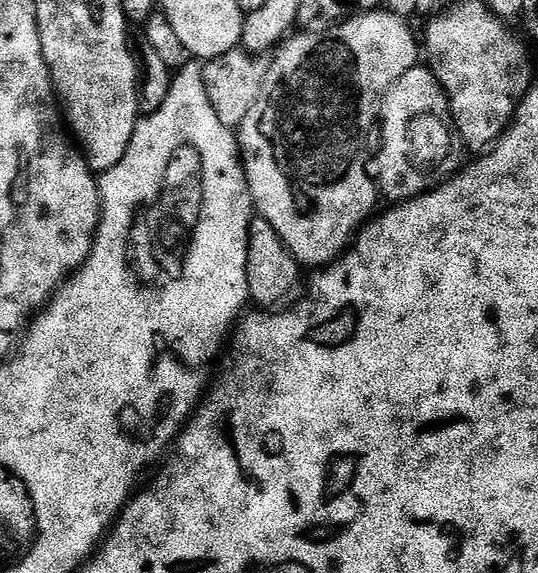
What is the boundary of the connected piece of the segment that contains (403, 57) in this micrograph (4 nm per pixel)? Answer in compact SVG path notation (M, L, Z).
M384 11L361 12L355 16L349 16L347 20L337 23L334 30L300 30L289 35L284 43L275 49L268 64L268 73L261 96L238 129L240 154L255 211L264 220L270 222L270 226L274 226L274 230L278 230L278 236L282 238L282 242L286 242L290 254L294 254L298 263L308 270L327 268L339 256L343 256L353 243L356 233L372 219L377 211L378 184L373 177L372 180L368 177L368 156L364 153L364 147L368 144L368 131L371 130L372 123L374 123L373 128L377 123L378 109L381 107L385 94L392 89L394 82L398 82L398 78L402 78L402 74L406 74L418 64L418 60L416 60L416 48L418 52L417 33L416 36L412 33L411 26L402 17Z

